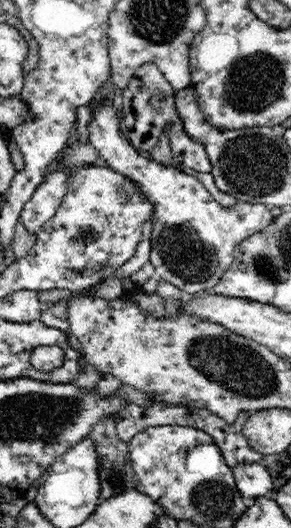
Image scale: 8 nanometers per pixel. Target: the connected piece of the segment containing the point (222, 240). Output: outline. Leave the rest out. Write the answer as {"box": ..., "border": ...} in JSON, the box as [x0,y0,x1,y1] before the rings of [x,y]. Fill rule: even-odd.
{"box":[87,95,275,296],"border":[[[109,95],[92,100],[88,106],[92,113],[90,122],[87,124],[90,132],[89,144],[98,150],[99,157],[106,161],[107,167],[132,178],[132,181],[138,183],[142,187],[142,191],[149,196],[149,200],[155,204],[155,211],[151,218],[153,228],[150,236],[149,257],[149,261],[156,269],[155,276],[177,286],[187,296],[192,296],[200,290],[212,290],[216,284],[220,283],[224,272],[232,267],[236,245],[249,236],[264,230],[274,220],[275,217],[270,213],[269,206],[244,201],[226,209],[214,200],[211,192],[196,177],[184,174],[171,166],[164,166],[154,160],[143,158],[122,133]]]}

